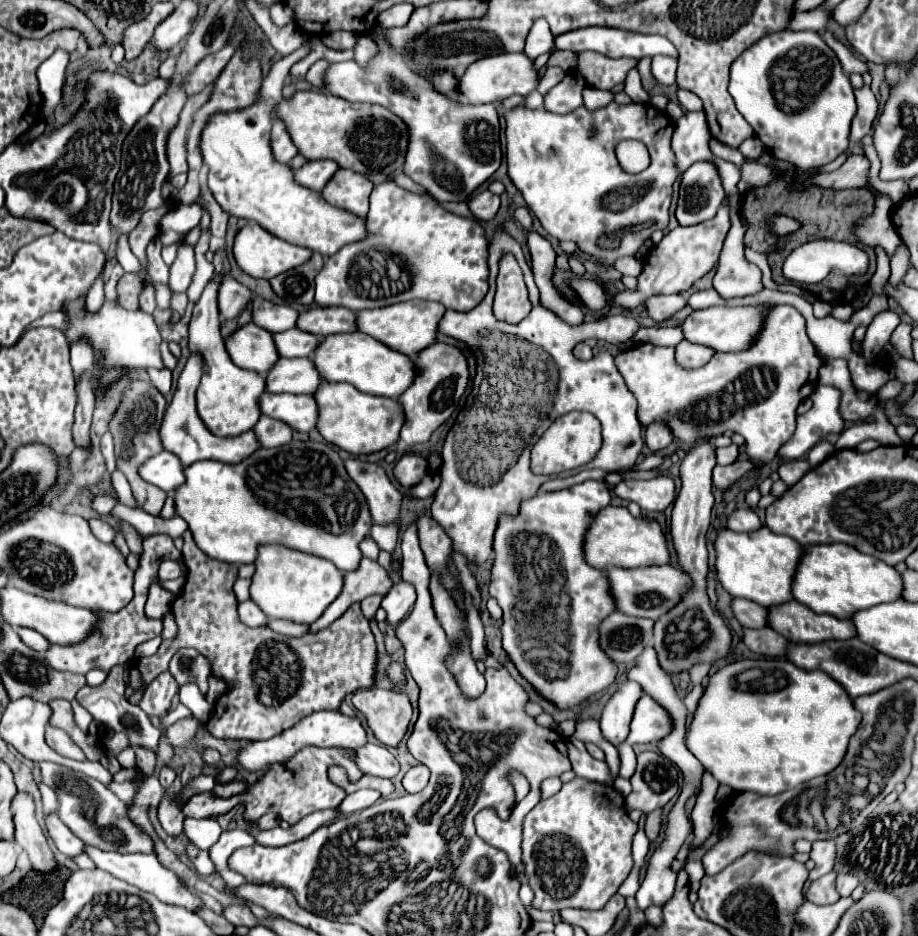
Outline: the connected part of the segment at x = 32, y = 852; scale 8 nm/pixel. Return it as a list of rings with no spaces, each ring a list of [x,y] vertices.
[[[17,792],[13,796],[13,824],[15,824],[15,840],[29,854],[29,860],[35,870],[49,872],[57,866],[53,852],[45,840],[45,834],[35,820],[33,796],[27,792]]]

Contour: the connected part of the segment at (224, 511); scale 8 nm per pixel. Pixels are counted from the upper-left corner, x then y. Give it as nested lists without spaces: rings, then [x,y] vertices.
[[[291,440],[285,446],[279,448],[257,448],[257,452],[253,452],[251,456],[247,456],[245,460],[237,462],[237,464],[225,464],[225,462],[215,462],[215,460],[203,460],[203,462],[195,462],[191,466],[187,466],[185,470],[185,482],[173,492],[173,502],[175,502],[175,514],[181,516],[187,524],[189,530],[193,534],[193,540],[197,542],[197,546],[215,560],[221,562],[235,562],[235,564],[253,564],[257,558],[257,548],[261,544],[281,544],[281,546],[289,546],[293,550],[299,552],[309,552],[313,556],[321,556],[325,560],[331,560],[339,570],[355,570],[359,560],[361,560],[361,550],[359,550],[359,542],[369,534],[371,530],[371,516],[369,516],[369,508],[365,502],[365,496],[361,494],[361,490],[357,488],[357,484],[353,484],[353,480],[349,478],[343,460],[339,456],[339,452],[325,444],[325,442],[301,442],[301,440]]]

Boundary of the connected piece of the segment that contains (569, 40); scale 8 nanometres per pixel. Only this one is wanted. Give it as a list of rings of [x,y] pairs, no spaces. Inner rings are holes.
[[[599,26],[559,34],[555,38],[555,46],[557,50],[571,50],[571,52],[593,50],[609,58],[629,56],[639,60],[643,56],[653,56],[653,50],[649,50],[649,40],[633,40],[633,32],[609,30]]]

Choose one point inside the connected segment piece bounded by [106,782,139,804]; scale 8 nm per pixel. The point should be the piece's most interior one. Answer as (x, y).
(126, 792)

